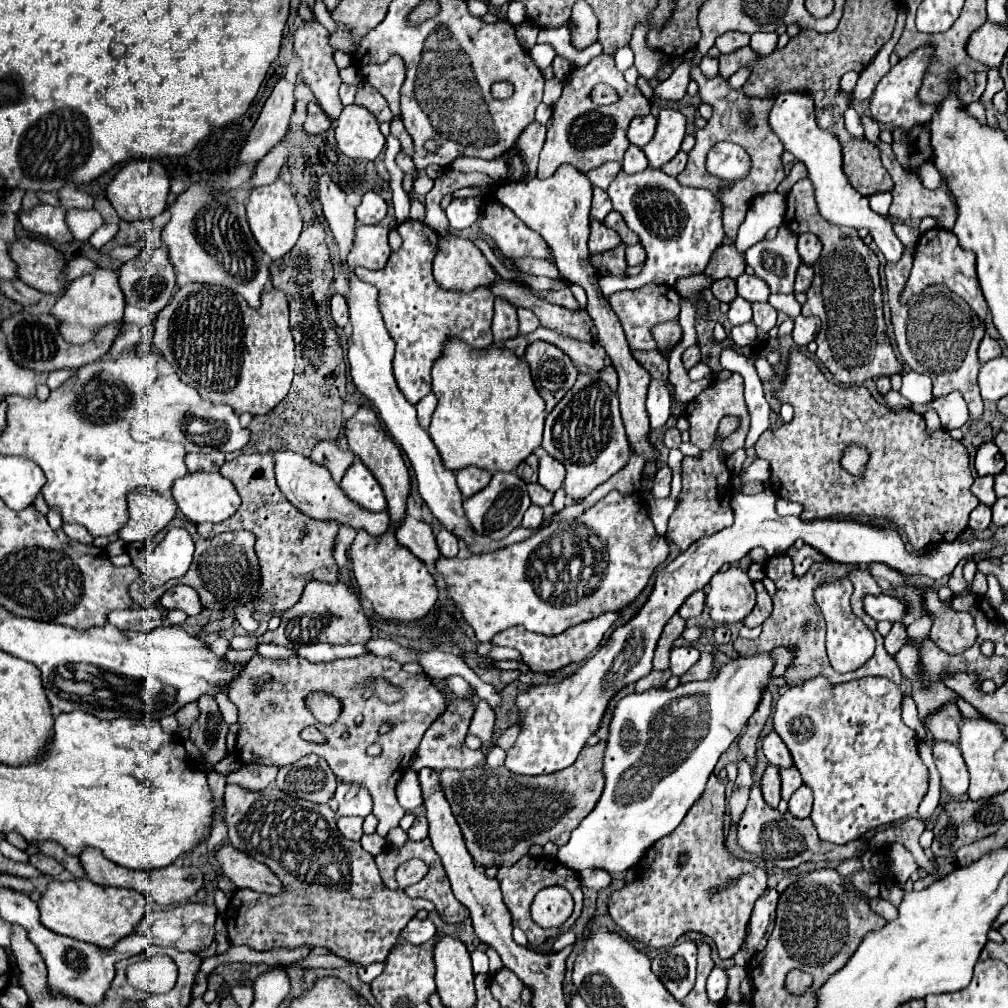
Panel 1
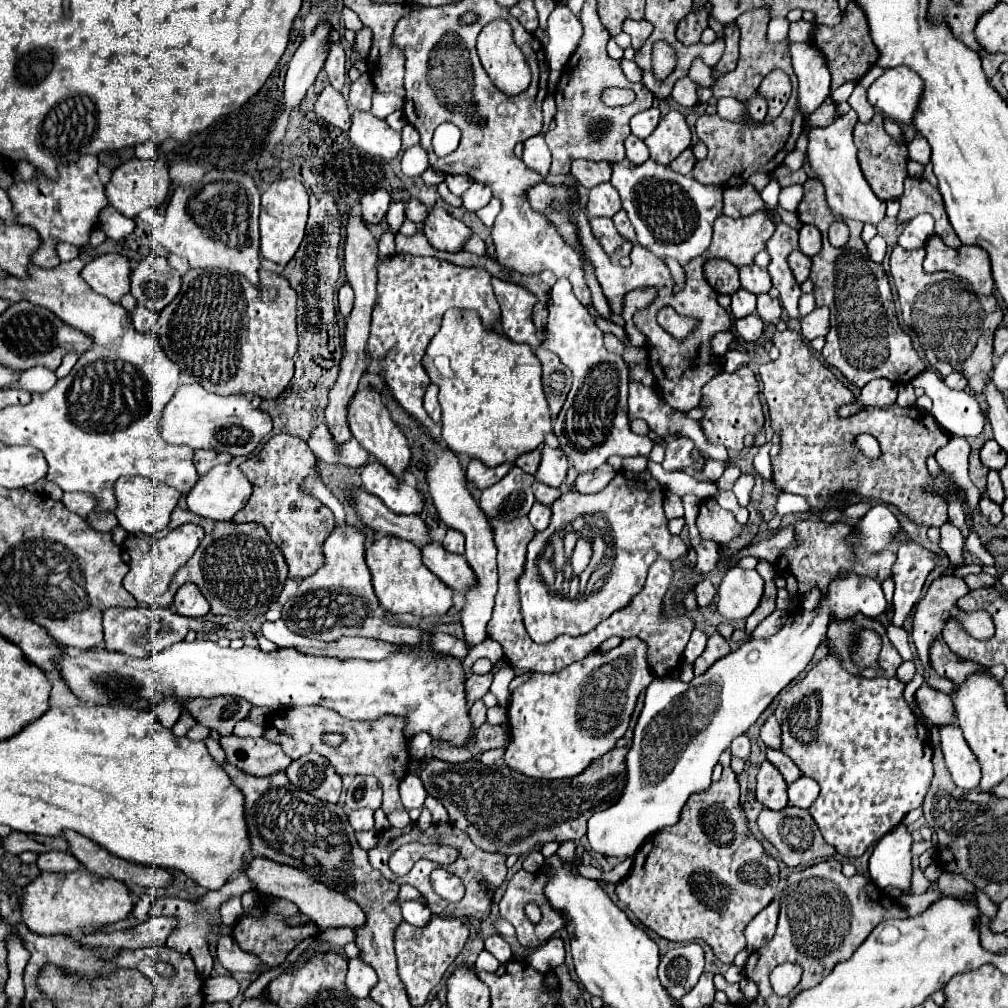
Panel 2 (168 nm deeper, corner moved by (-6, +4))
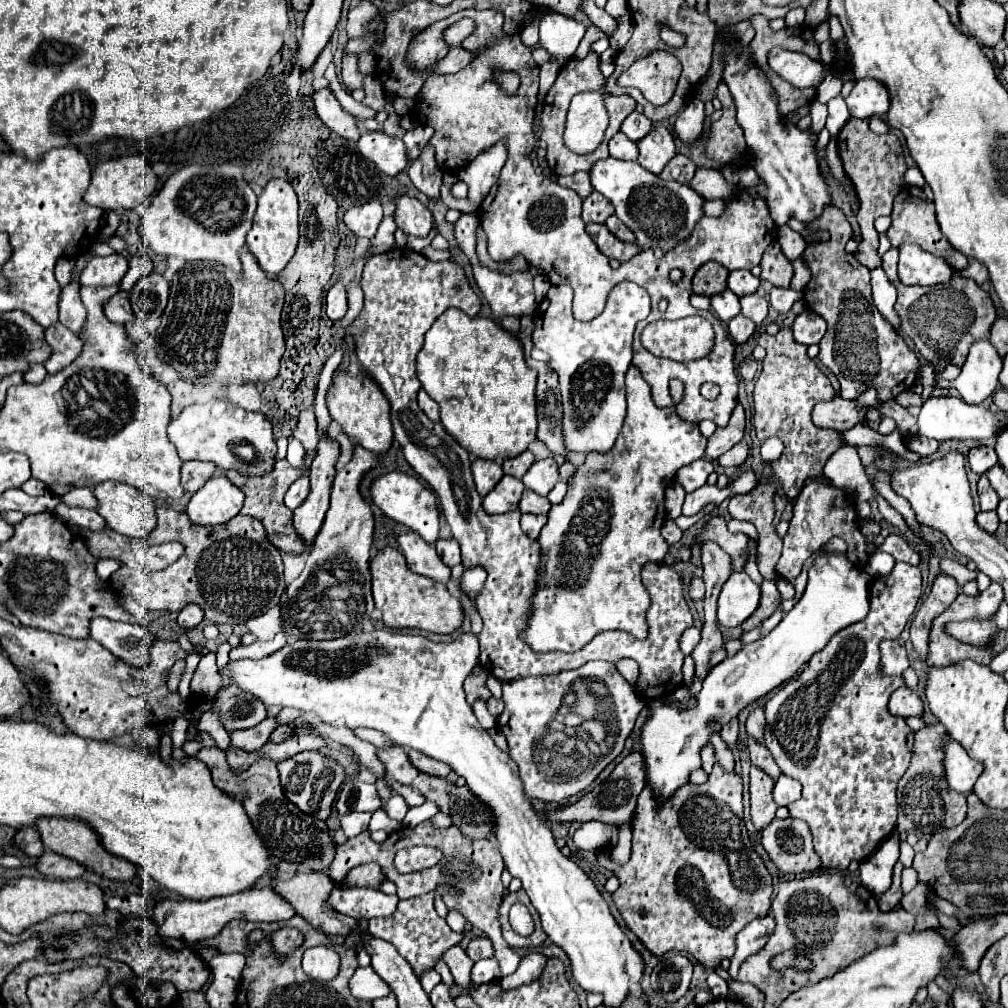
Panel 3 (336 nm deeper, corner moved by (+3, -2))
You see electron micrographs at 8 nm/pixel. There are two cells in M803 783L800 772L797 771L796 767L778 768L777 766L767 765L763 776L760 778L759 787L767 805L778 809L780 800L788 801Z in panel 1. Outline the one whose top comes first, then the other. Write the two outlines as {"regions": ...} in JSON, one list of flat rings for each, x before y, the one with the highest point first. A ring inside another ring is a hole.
{"regions":[[[767,765,759,783,763,800,765,800,768,806,774,809,778,809,780,800,782,800,781,780,780,776,778,775,779,769,780,768,777,766]],[[794,766,780,768,778,775,781,780,781,797,783,800,788,801,792,794,803,785,803,779]]]}

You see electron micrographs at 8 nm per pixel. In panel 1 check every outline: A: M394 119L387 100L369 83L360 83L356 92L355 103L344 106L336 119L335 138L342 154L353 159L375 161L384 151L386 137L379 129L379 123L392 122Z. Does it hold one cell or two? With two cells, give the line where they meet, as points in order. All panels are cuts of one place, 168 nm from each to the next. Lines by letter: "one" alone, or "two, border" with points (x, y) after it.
A: two, border (355, 103), (364, 106), (378, 123)

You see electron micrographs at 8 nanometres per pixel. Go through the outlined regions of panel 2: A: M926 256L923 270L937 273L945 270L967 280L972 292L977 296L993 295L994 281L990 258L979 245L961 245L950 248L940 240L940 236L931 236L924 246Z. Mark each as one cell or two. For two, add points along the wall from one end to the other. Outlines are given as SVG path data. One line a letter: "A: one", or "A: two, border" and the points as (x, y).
A: one

